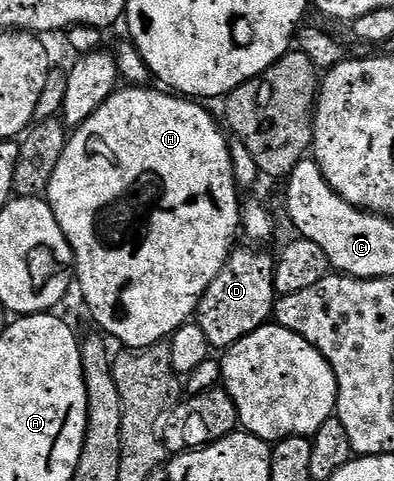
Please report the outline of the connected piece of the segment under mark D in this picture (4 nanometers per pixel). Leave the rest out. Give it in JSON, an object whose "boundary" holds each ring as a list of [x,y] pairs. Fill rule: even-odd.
{"boundary":[[[239,247],[231,253],[229,262],[198,300],[195,321],[216,350],[225,350],[240,338],[262,328],[273,317],[274,305],[277,304],[275,257],[258,251],[261,249],[247,247]]]}

